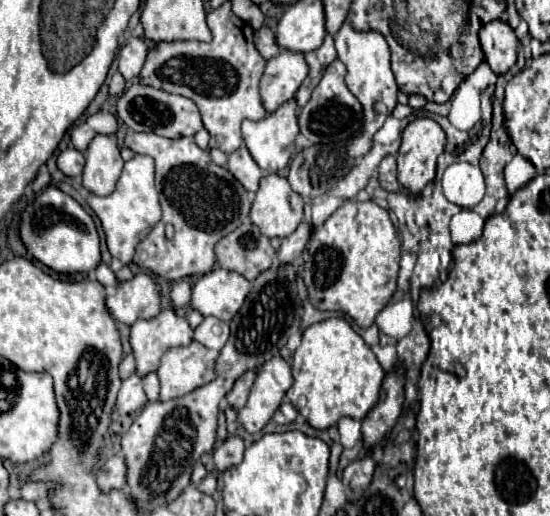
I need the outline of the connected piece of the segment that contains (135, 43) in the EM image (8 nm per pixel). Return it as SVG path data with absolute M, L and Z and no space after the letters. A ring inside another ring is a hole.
M131 38L121 50L119 50L119 72L125 80L135 78L141 72L141 66L147 56L147 46L141 38Z

